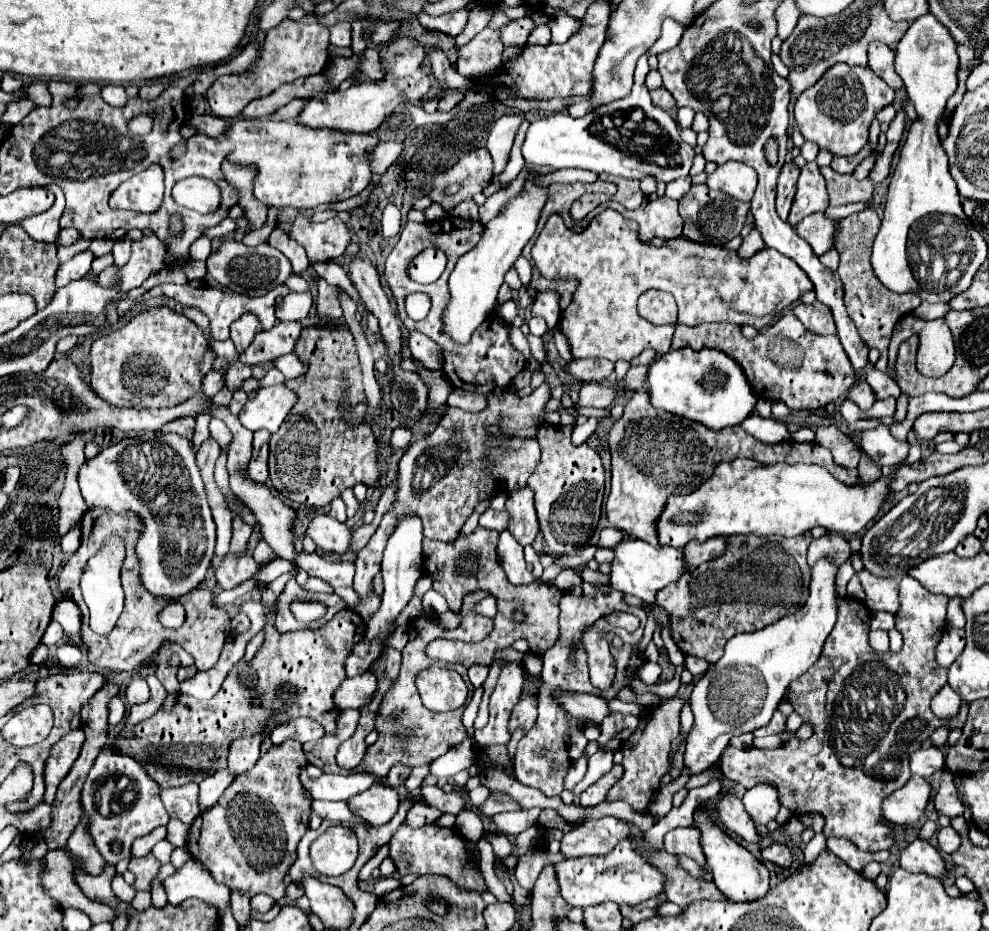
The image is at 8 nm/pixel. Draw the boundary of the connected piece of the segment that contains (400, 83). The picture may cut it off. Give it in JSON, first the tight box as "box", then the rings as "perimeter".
{"box":[299,38,431,132],"perimeter":[[[395,38],[379,50],[381,66],[387,70],[383,80],[353,82],[347,90],[333,90],[313,98],[301,112],[299,122],[311,128],[335,128],[345,132],[375,132],[405,102],[419,102],[431,88],[429,70],[425,66],[425,48],[409,38]]]}

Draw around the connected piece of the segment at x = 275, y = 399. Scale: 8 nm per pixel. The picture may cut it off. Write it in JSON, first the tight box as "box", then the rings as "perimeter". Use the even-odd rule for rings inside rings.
{"box":[239,384,295,432],"perimeter":[[[283,384],[261,388],[253,400],[247,400],[243,410],[239,412],[239,420],[245,428],[253,432],[261,428],[277,432],[293,404],[295,396]]]}

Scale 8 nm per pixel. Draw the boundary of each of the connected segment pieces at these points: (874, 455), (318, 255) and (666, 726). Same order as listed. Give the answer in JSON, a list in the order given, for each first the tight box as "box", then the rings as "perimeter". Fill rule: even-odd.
[{"box":[853,424,909,466],"perimeter":[[[885,424],[853,432],[853,440],[857,440],[861,450],[879,466],[893,466],[905,460],[909,452],[907,442],[897,442]]]},{"box":[289,216,351,264],"perimeter":[[[301,216],[295,218],[289,236],[307,250],[307,258],[311,264],[341,256],[351,238],[347,226],[341,226],[339,218],[327,220],[323,224],[313,224],[309,218]]]},{"box":[607,698,685,810],"perimeter":[[[671,698],[655,706],[641,722],[639,728],[623,744],[623,778],[609,790],[607,800],[625,800],[635,810],[645,810],[653,792],[659,790],[661,778],[669,772],[669,752],[671,742],[679,734],[679,712],[685,700]]]}]

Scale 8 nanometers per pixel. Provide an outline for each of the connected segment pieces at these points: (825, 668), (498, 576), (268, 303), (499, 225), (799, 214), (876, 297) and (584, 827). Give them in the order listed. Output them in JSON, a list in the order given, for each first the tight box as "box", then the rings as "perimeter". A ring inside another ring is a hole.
[{"box":[721,574,969,852],"perimeter":[[[907,574],[907,578],[903,576],[903,578],[899,580],[899,602],[901,602],[901,604],[899,604],[899,610],[897,610],[897,614],[895,614],[895,628],[897,628],[897,630],[901,632],[901,636],[903,636],[903,647],[898,653],[887,652],[887,654],[879,654],[879,652],[875,652],[875,650],[869,646],[869,640],[867,640],[869,624],[871,624],[871,616],[869,616],[867,606],[865,606],[863,602],[859,602],[859,600],[853,600],[853,598],[839,598],[839,600],[837,600],[837,624],[835,624],[833,632],[829,634],[829,638],[827,638],[827,642],[825,642],[825,650],[821,652],[821,658],[817,660],[817,664],[813,664],[813,668],[811,668],[805,676],[801,676],[801,678],[795,682],[793,690],[789,688],[789,692],[787,692],[787,700],[793,704],[793,710],[795,710],[805,722],[809,722],[809,724],[813,726],[813,732],[815,732],[815,734],[813,734],[809,740],[805,740],[805,742],[789,740],[787,744],[783,744],[779,746],[779,748],[771,750],[763,748],[745,748],[745,750],[739,750],[739,748],[727,746],[725,752],[721,754],[721,770],[723,770],[723,774],[725,774],[727,780],[735,780],[735,782],[743,784],[745,788],[753,788],[757,782],[773,784],[773,786],[779,790],[781,804],[783,804],[785,808],[789,808],[789,810],[791,810],[793,814],[797,814],[797,816],[799,816],[799,814],[809,814],[809,812],[819,812],[819,814],[823,814],[823,816],[825,816],[825,836],[827,836],[827,838],[847,838],[847,840],[851,840],[851,842],[853,842],[859,850],[863,850],[863,852],[877,852],[877,850],[887,850],[887,848],[893,846],[893,842],[895,842],[895,840],[893,840],[895,828],[883,818],[883,800],[885,800],[893,790],[901,788],[901,786],[911,778],[909,756],[921,748],[921,744],[933,734],[933,730],[937,730],[937,728],[941,727],[946,727],[950,730],[953,728],[961,728],[966,721],[969,709],[969,704],[962,701],[959,713],[954,718],[941,719],[933,714],[933,710],[931,710],[931,706],[929,706],[931,700],[933,700],[933,696],[947,684],[948,669],[937,664],[935,660],[935,646],[937,646],[937,642],[939,642],[939,638],[942,637],[946,628],[946,610],[949,598],[947,598],[945,594],[933,594],[933,592],[929,592],[925,586],[919,584],[919,580],[915,580],[913,576]],[[837,680],[841,680],[841,688],[839,688],[839,692],[841,692],[841,702],[837,702],[837,704],[841,704],[841,706],[829,706],[829,710],[827,710],[827,722],[825,722],[827,692],[831,692],[831,686],[833,686],[833,684],[837,686]]]},{"box":[423,528,563,668],"perimeter":[[[477,528],[471,536],[457,536],[455,542],[423,542],[423,556],[425,556],[425,568],[427,560],[433,574],[433,590],[445,596],[451,610],[461,608],[461,598],[465,592],[485,588],[499,600],[499,612],[495,616],[495,628],[493,632],[475,644],[467,644],[461,640],[433,640],[425,654],[427,658],[435,662],[447,662],[447,664],[463,664],[469,668],[473,662],[489,666],[495,658],[497,650],[509,648],[515,640],[525,638],[529,642],[531,652],[537,656],[545,654],[557,640],[559,640],[559,598],[563,592],[555,588],[551,582],[533,582],[531,586],[515,586],[507,580],[505,570],[501,568],[497,560],[497,540],[499,532],[489,528]],[[521,610],[525,614],[525,620],[517,622],[513,614]]]},{"box":[139,274,291,340],"perimeter":[[[207,274],[203,280],[189,280],[183,286],[179,286],[179,284],[159,284],[155,288],[151,288],[139,300],[147,300],[151,296],[163,296],[165,294],[165,296],[169,296],[169,298],[185,304],[185,306],[199,306],[209,316],[213,338],[215,340],[227,340],[229,338],[229,326],[231,326],[231,322],[235,322],[237,318],[241,318],[247,312],[251,312],[251,314],[255,314],[259,318],[259,322],[263,324],[263,330],[271,330],[273,324],[275,324],[275,298],[277,296],[287,296],[289,292],[291,290],[285,284],[281,284],[277,288],[273,288],[271,292],[267,292],[265,296],[245,296],[245,294],[237,294],[231,288],[225,288],[225,286],[217,284],[217,280],[213,280]]]},{"box":[443,180,547,344],"perimeter":[[[531,180],[527,182],[527,188],[505,208],[497,218],[485,224],[485,232],[479,240],[479,244],[459,258],[455,264],[451,276],[449,276],[449,302],[443,310],[443,334],[449,336],[457,344],[467,344],[477,330],[485,322],[485,318],[491,314],[497,302],[497,292],[503,284],[503,276],[513,266],[513,262],[521,256],[523,246],[531,240],[535,234],[535,226],[539,220],[539,212],[547,200],[547,188],[535,186]]]},{"box":[789,164,829,226],"perimeter":[[[807,164],[801,170],[799,182],[797,182],[797,194],[793,200],[791,214],[789,214],[789,224],[795,226],[805,216],[821,212],[827,206],[829,206],[829,196],[825,190],[825,180],[817,166],[815,166],[815,170],[811,170],[811,164]]]},{"box":[835,210,921,372],"perimeter":[[[861,210],[855,212],[847,218],[837,220],[837,230],[835,230],[835,248],[841,256],[839,260],[839,268],[837,274],[845,286],[845,306],[847,312],[851,316],[851,320],[855,322],[859,336],[863,338],[863,342],[869,348],[877,348],[881,352],[879,360],[877,360],[877,368],[883,372],[887,370],[887,348],[889,348],[889,340],[891,340],[891,332],[897,324],[899,318],[903,318],[907,312],[915,310],[921,304],[921,298],[917,294],[895,294],[889,288],[885,288],[877,276],[873,274],[871,268],[871,248],[873,248],[873,240],[875,234],[879,230],[879,216],[875,210]]]},{"box":[561,816,631,858],"perimeter":[[[615,816],[599,820],[585,820],[561,838],[561,852],[567,858],[577,856],[603,856],[611,852],[621,840],[629,838],[631,826]]]}]

